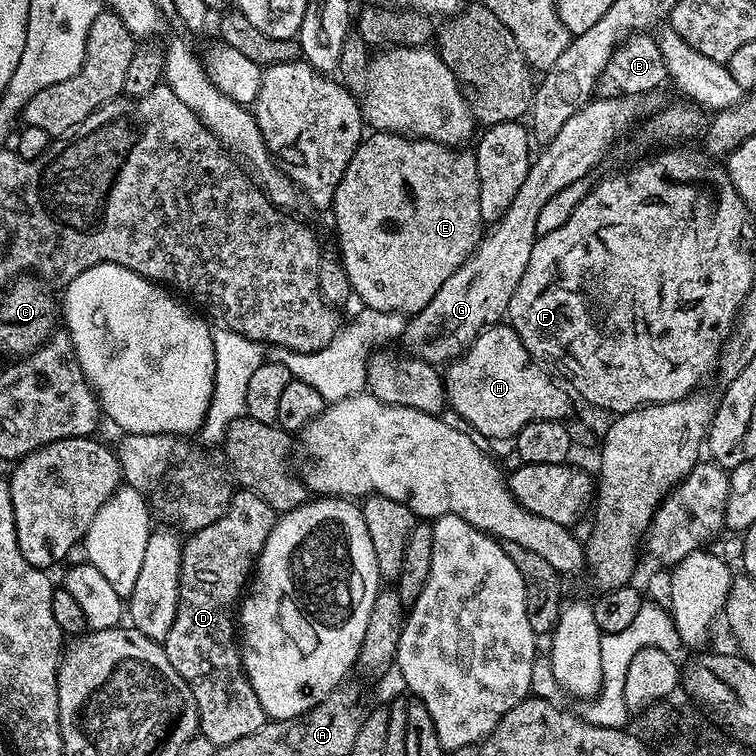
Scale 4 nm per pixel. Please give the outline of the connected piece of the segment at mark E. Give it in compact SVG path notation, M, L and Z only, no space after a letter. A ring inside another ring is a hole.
M373 131L367 138L361 140L360 145L354 150L354 158L350 158L350 166L346 166L346 174L342 174L342 182L338 182L338 190L332 199L330 215L336 219L336 236L340 239L338 259L344 266L355 299L360 299L359 303L363 307L383 312L401 314L421 312L434 298L434 294L442 290L442 282L446 282L446 278L450 278L450 274L454 274L458 266L462 266L462 262L470 258L470 254L480 244L481 235L485 231L482 210L478 206L478 166L475 151L457 150L446 144L435 144L433 140L409 138L401 136L399 132Z

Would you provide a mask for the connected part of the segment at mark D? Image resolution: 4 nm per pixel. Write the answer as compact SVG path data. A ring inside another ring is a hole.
M240 490L233 495L226 514L222 514L218 522L210 522L210 526L191 533L183 541L174 626L170 626L170 634L166 634L162 643L166 658L170 658L170 666L174 666L178 674L182 674L186 686L190 686L190 694L194 694L200 719L199 735L210 738L210 742L217 746L238 742L238 738L254 734L254 730L258 730L266 722L262 702L258 702L258 694L254 694L254 686L250 686L248 676L240 663L240 649L236 639L238 605L256 567L256 559L262 554L262 546L266 546L266 538L270 538L270 530L277 519L276 511L266 502L262 502L258 494Z

